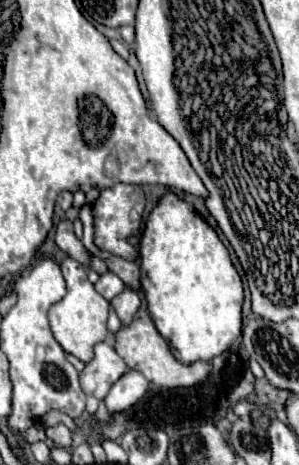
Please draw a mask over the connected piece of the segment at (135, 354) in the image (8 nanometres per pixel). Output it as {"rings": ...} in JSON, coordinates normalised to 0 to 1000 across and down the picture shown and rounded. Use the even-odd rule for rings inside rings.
{"rings":[[[468,662],[441,688],[435,701],[415,701],[388,723],[381,723],[388,757],[408,766],[408,774],[428,783],[428,791],[475,800],[508,826],[535,834],[649,834],[702,817],[709,791],[702,778],[642,778],[642,783],[609,783],[582,770],[569,757],[562,735],[528,718],[502,675],[488,662]]]}

